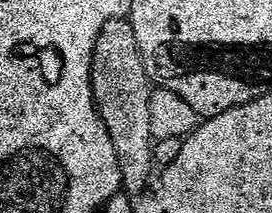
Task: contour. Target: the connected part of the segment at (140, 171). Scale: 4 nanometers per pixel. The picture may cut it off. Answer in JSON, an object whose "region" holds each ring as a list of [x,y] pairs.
{"region":[[[129,19],[110,20],[99,34],[92,61],[92,94],[96,109],[106,124],[118,156],[121,185],[131,197],[144,191],[155,165],[155,147],[151,129],[150,96],[154,84],[146,72],[138,38]]]}

